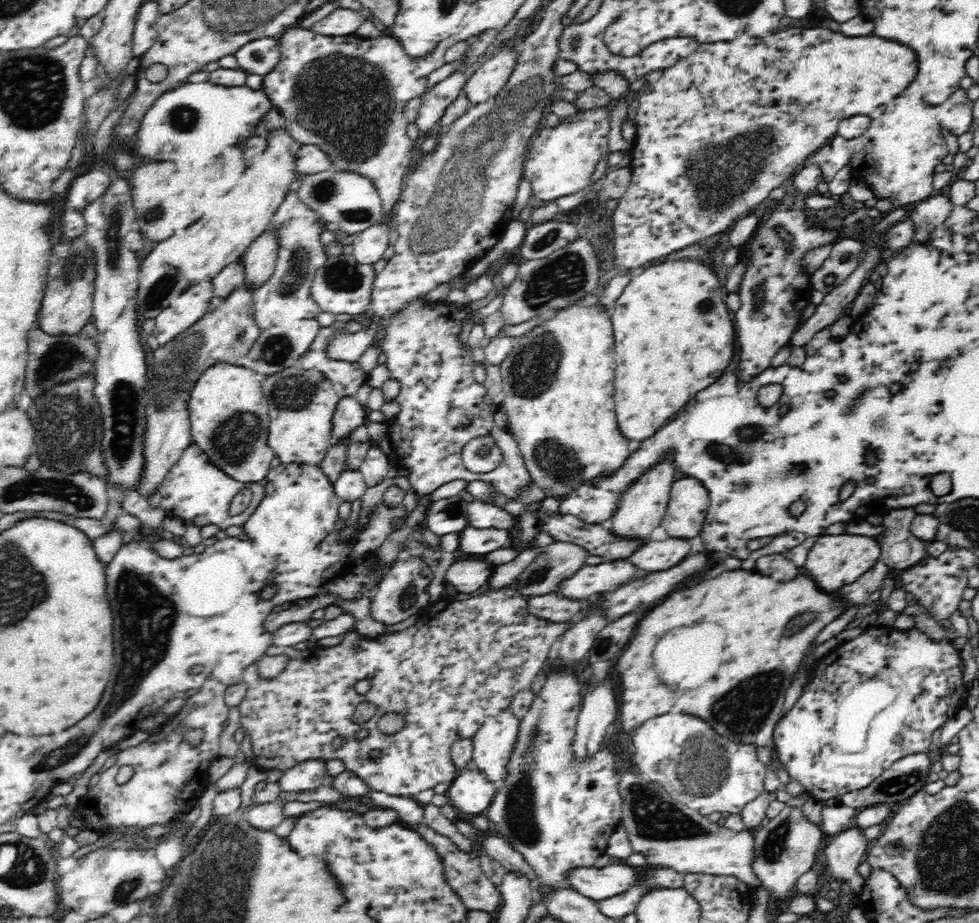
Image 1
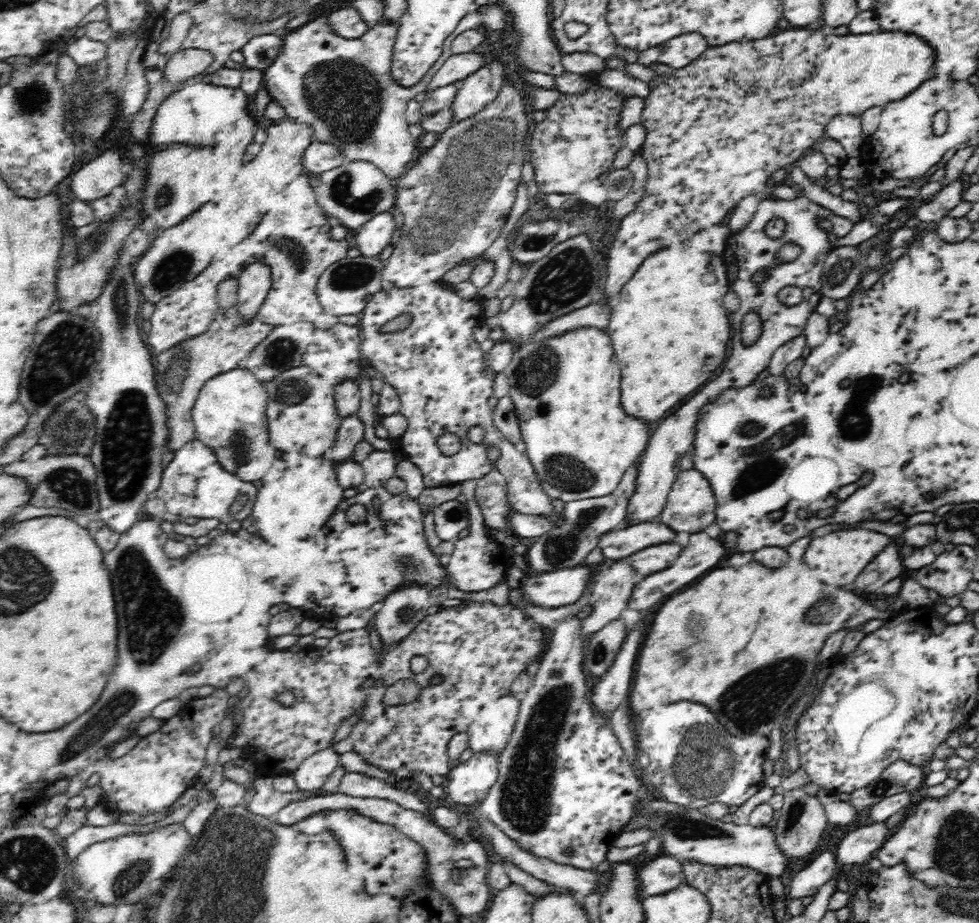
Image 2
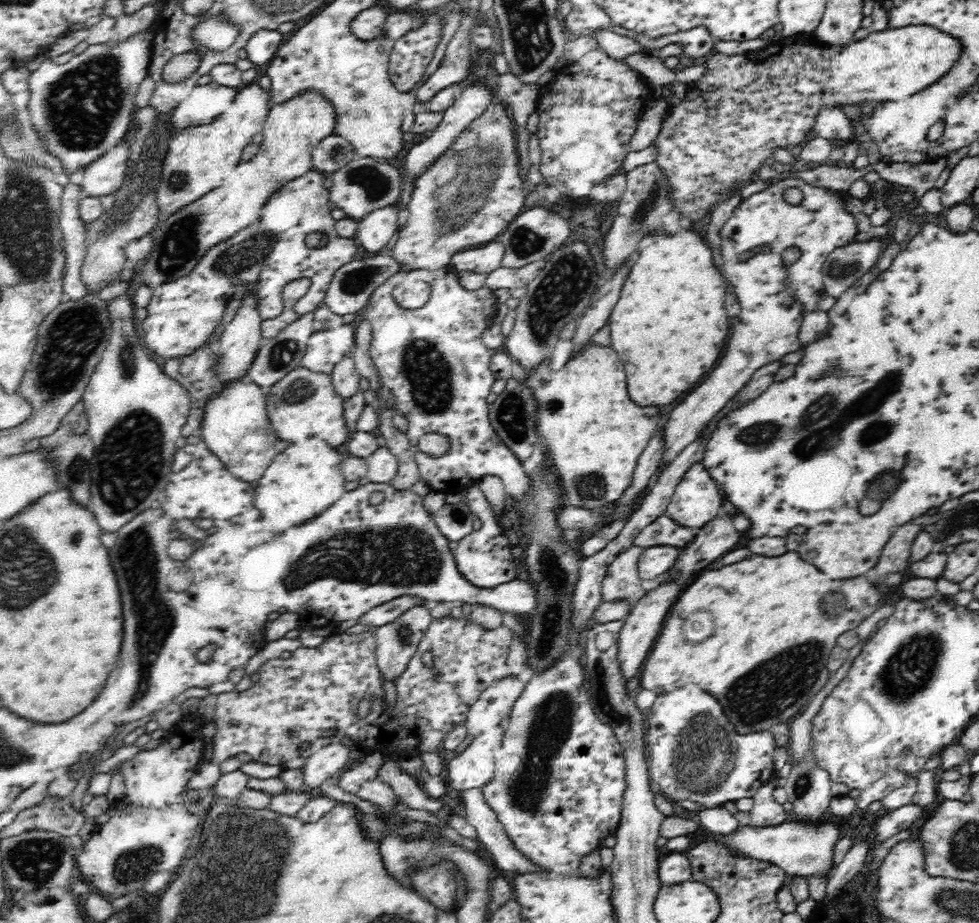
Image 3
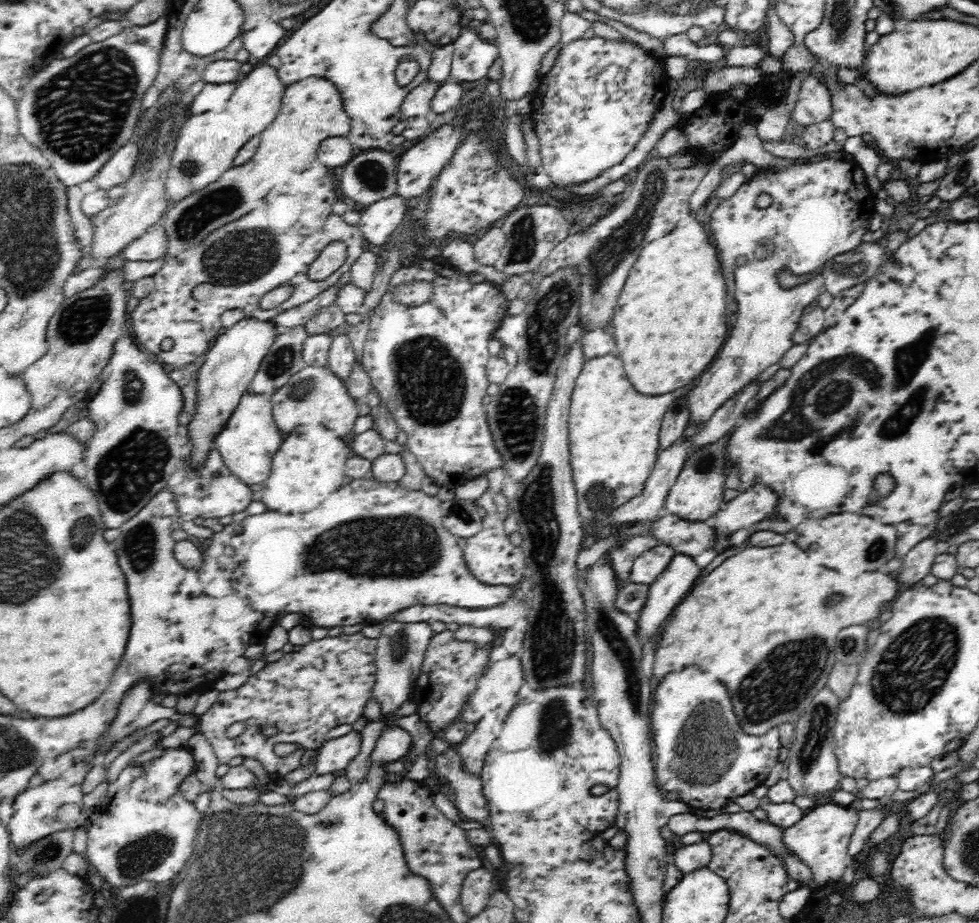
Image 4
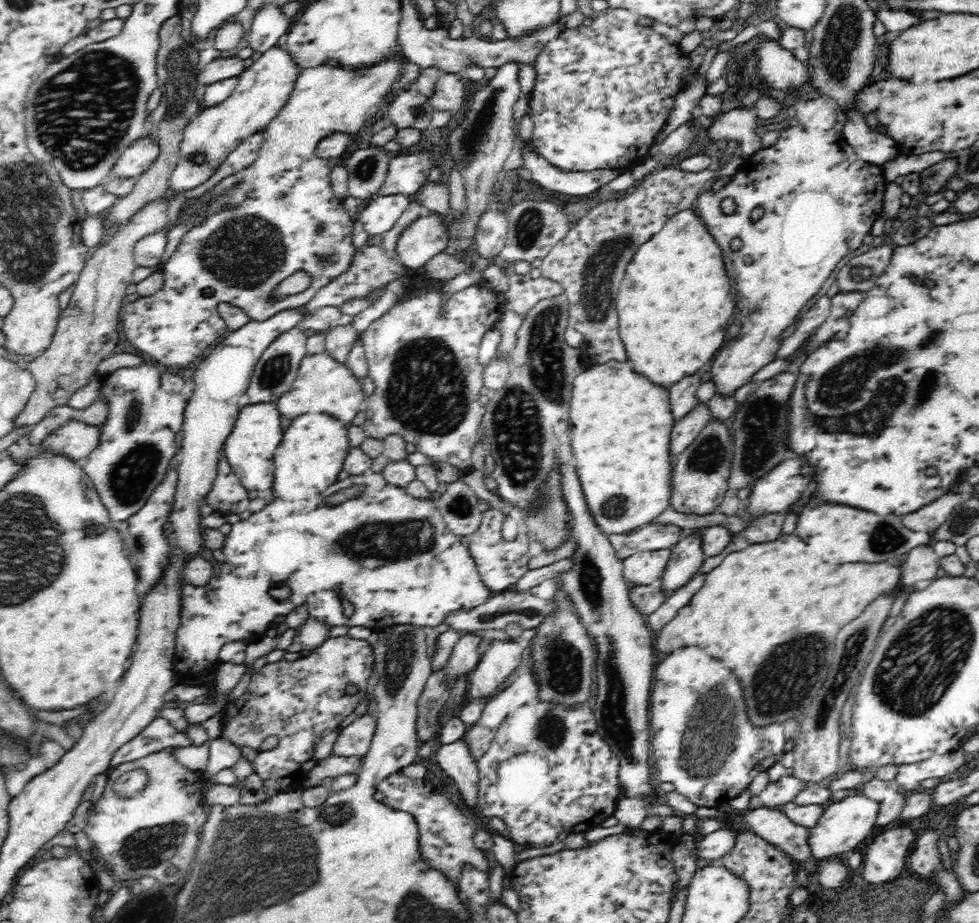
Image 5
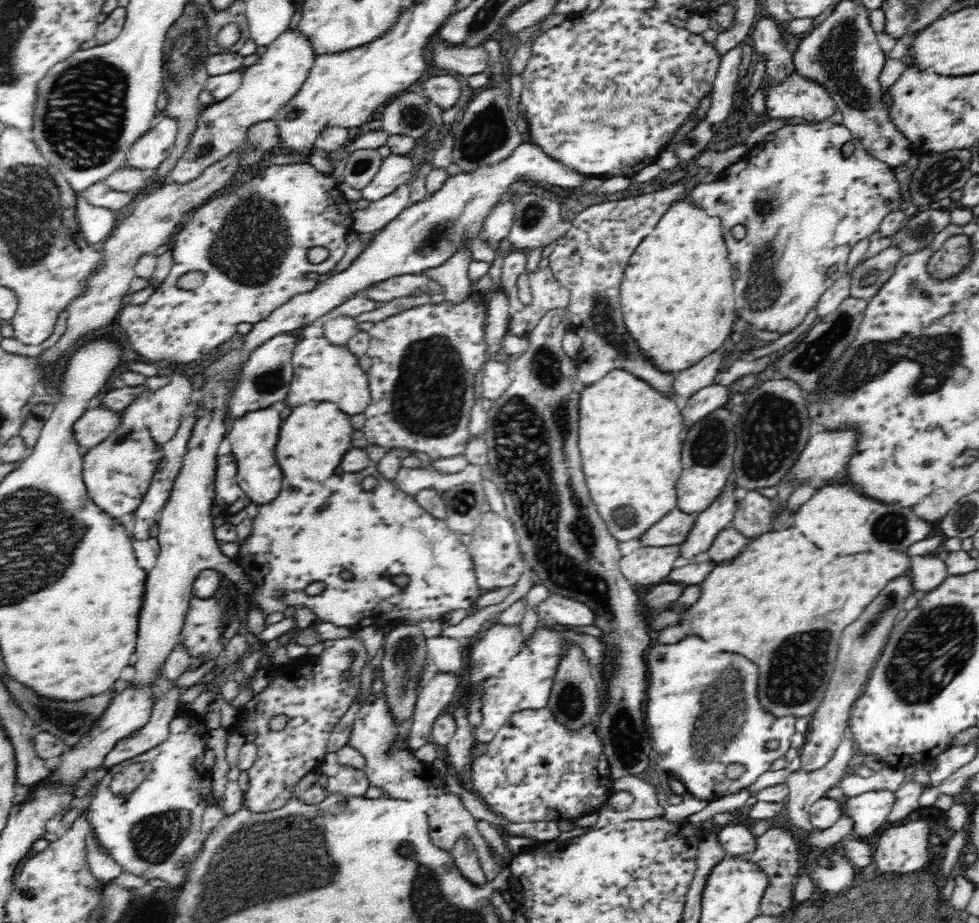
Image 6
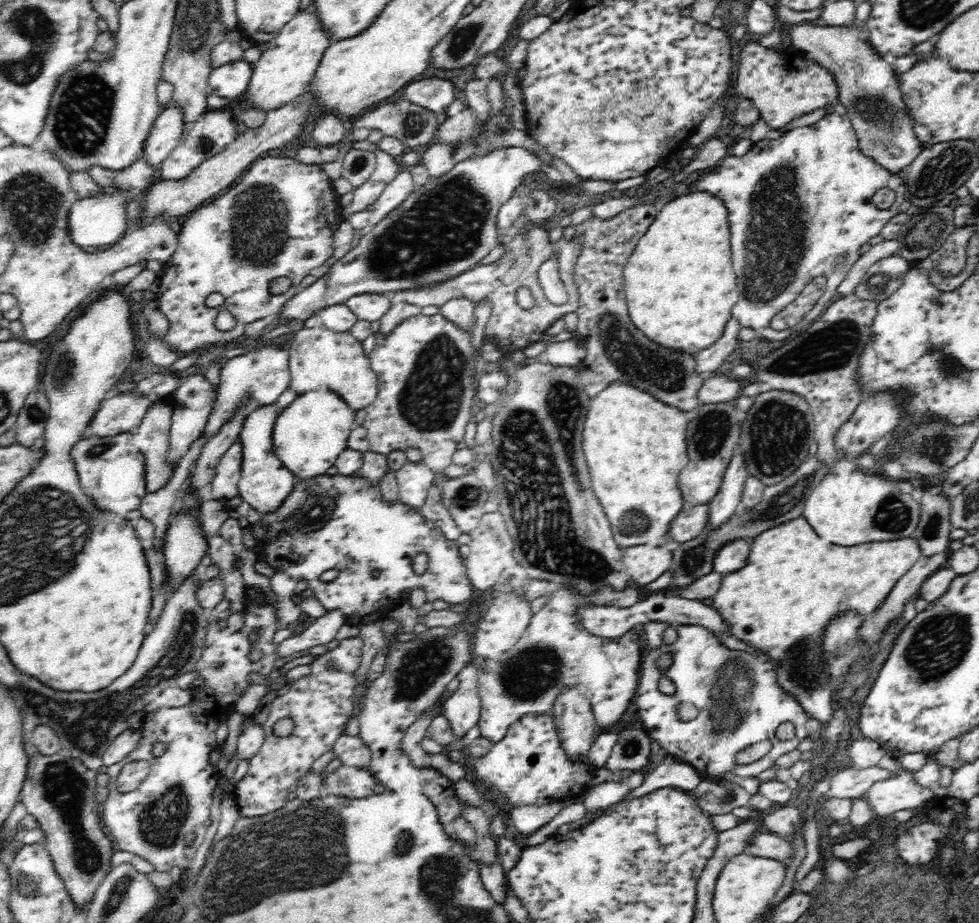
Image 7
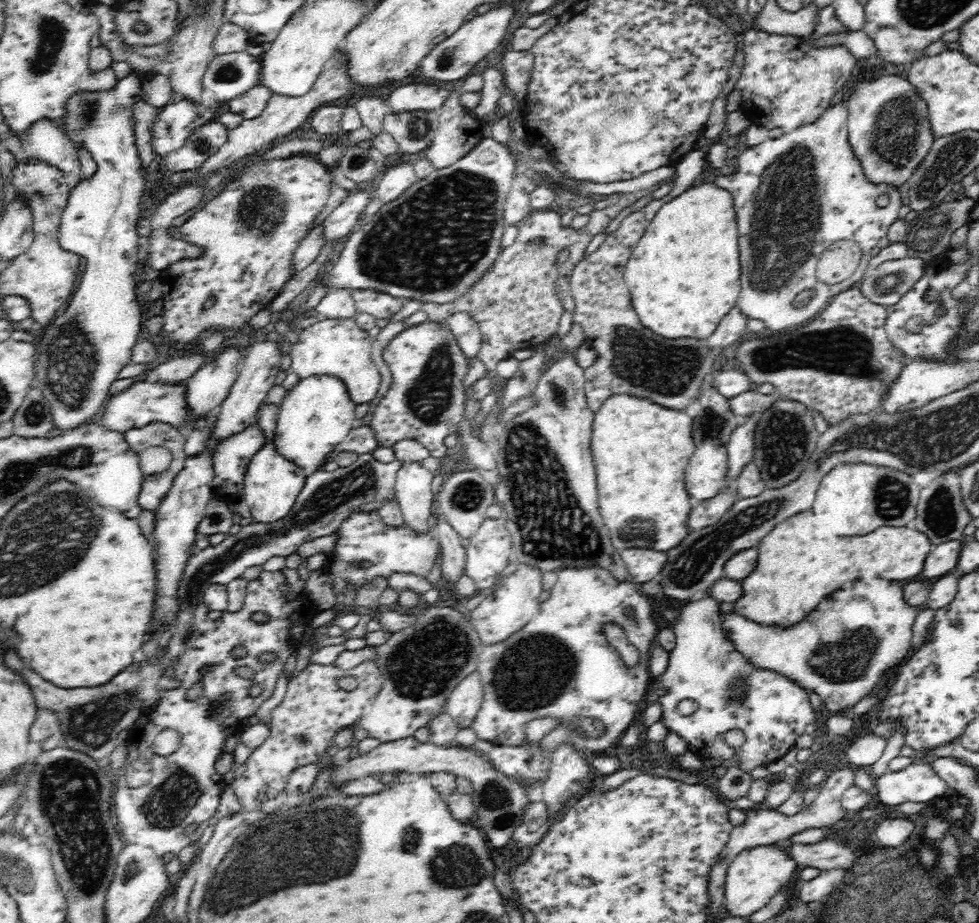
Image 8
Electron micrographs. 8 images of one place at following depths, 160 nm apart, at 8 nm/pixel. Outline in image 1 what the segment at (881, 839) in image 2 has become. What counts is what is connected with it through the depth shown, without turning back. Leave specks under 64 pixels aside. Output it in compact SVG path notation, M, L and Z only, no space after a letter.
M852 827L832 836L826 848L825 871L839 881L844 881L858 894L865 884L864 878L859 875L856 868L868 856L870 841L864 836L863 829Z

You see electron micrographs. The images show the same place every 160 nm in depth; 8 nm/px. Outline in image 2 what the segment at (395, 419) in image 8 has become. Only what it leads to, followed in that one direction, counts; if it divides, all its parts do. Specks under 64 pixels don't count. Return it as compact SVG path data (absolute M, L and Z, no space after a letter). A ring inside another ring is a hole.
M434 279L410 288L378 291L370 296L360 313L358 324L361 329L360 356L364 364L374 366L380 378L392 385L399 394L399 413L404 415L408 422L404 434L400 437L399 446L406 454L407 460L418 468L427 488L446 488L462 484L464 481L480 480L488 472L496 470L507 482L509 503L514 512L547 515L553 513L552 500L542 489L533 464L526 454L516 450L504 433L496 428L493 421L493 408L488 404L488 398L494 396L492 386L496 373L484 359L486 353L482 351L480 343L474 339L474 330L485 322L482 304L484 298L480 294L471 300L466 300L455 291L454 286L442 279ZM402 314L410 316L410 324L404 330L382 332L382 325L392 322ZM472 426L481 426L484 430L484 439L478 444L468 441L466 434L468 428ZM444 433L452 433L459 438L460 450L452 456L444 456L436 446L437 436ZM488 446L496 446L500 450L500 456L494 463L488 458Z

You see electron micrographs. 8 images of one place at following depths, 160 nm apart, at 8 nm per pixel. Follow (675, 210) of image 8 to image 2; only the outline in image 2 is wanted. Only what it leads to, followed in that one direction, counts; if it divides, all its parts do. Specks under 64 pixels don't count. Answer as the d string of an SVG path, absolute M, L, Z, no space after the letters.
M693 240L672 243L646 257L624 286L616 306L611 306L608 336L622 368L622 404L630 414L638 414L648 422L661 420L670 408L710 380L712 372L722 364L730 340L728 312L722 306L728 294L724 266L720 255L700 250Z

